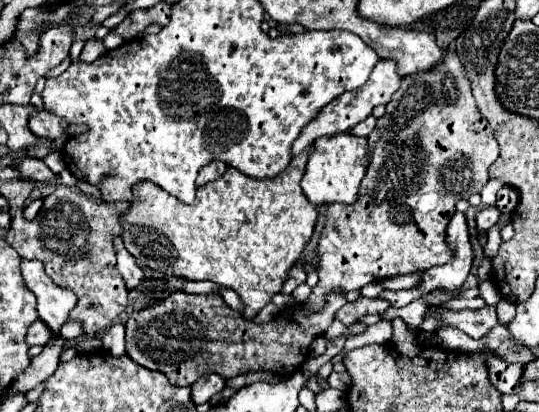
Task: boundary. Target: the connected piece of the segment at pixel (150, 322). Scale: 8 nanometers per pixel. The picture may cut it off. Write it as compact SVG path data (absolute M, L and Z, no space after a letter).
M336 287L326 295L326 303L318 311L308 313L304 303L296 303L282 309L272 321L256 325L228 307L218 293L190 295L178 291L166 301L130 315L126 323L128 355L146 369L162 371L172 385L192 385L208 373L218 373L224 379L248 371L290 375L306 361L312 339L330 327L344 303L346 291Z

